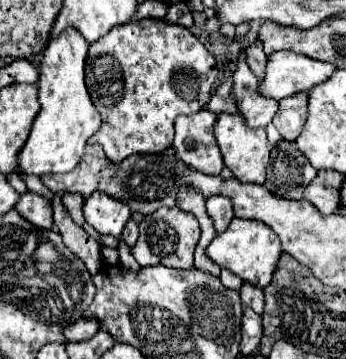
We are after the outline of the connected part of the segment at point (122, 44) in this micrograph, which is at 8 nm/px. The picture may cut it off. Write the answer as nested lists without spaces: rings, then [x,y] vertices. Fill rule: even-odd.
[[[141,19],[113,27],[105,37],[89,45],[85,63],[85,83],[93,105],[101,113],[103,125],[89,143],[99,143],[111,161],[121,161],[131,153],[159,153],[173,143],[173,123],[177,115],[191,115],[205,107],[211,87],[217,79],[217,63],[213,55],[197,41],[197,37],[175,23],[163,19]]]

